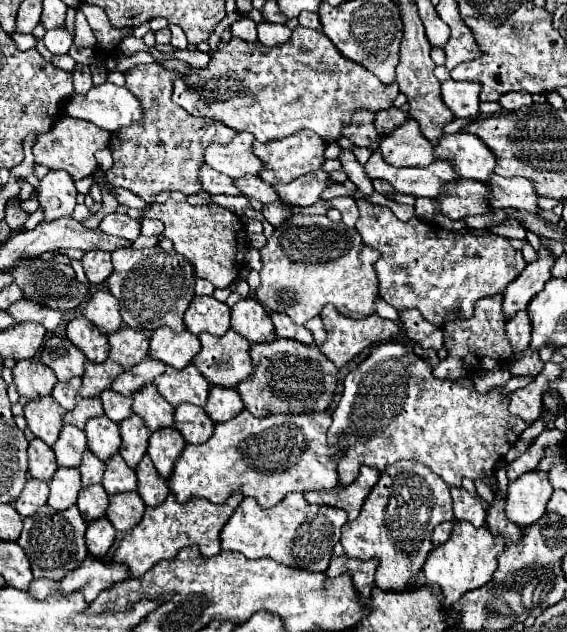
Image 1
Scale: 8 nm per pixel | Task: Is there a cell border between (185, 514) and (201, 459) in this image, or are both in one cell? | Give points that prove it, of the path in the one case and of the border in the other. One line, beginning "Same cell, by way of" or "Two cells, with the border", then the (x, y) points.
Two cells, with the border (170, 492), (175, 494), (177, 503), (182, 504), (188, 503), (194, 498), (203, 498), (214, 504), (223, 504), (235, 493), (241, 494), (244, 498)

